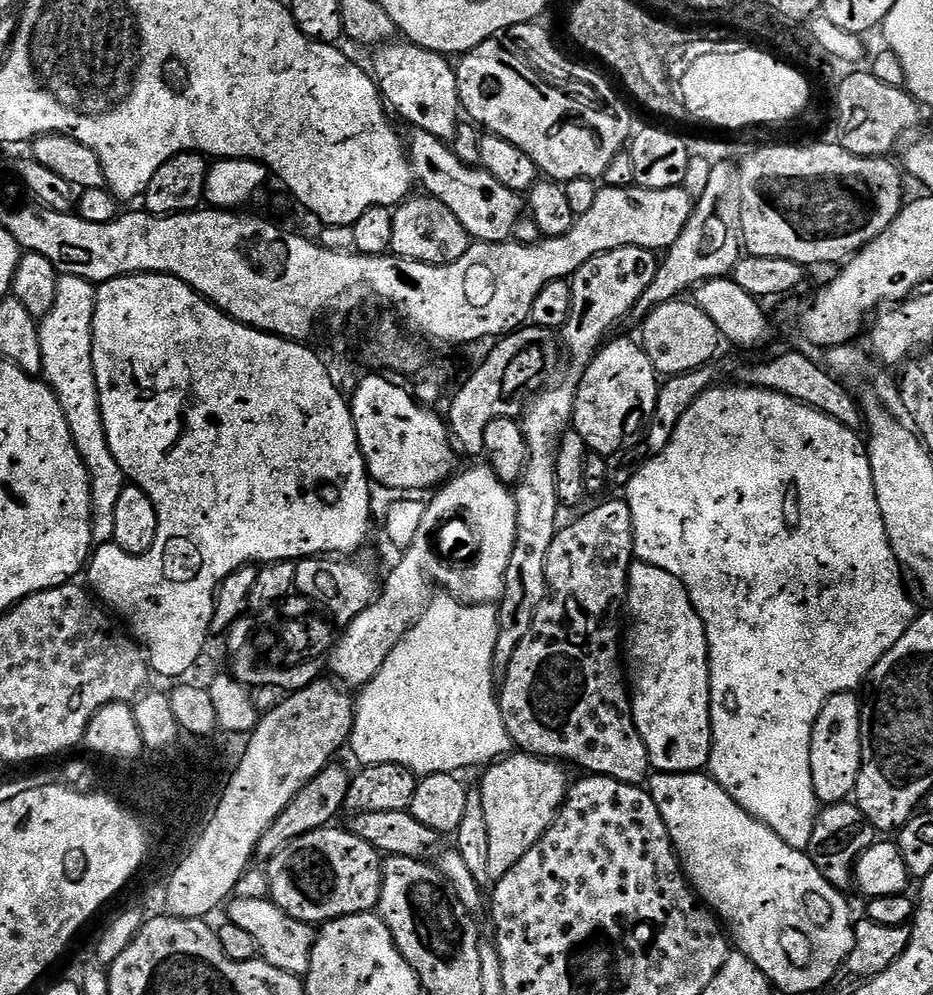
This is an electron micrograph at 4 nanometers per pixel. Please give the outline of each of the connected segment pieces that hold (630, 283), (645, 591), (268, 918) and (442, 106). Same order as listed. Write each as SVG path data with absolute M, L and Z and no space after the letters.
M626 246L590 258L586 266L572 275L570 318L562 329L562 344L566 349L566 356L572 359L577 370L587 368L588 363L596 357L606 340L604 332L610 331L623 316L631 317L633 306L638 298L642 298L642 290L646 290L646 286L654 282L657 263L657 253L650 249Z
M633 563L628 572L626 635L622 656L630 681L632 717L646 742L649 765L656 772L700 772L707 769L712 749L712 691L708 665L708 639L702 618L690 602L687 590L674 574L653 564Z
M236 896L227 905L226 911L228 911L227 923L254 934L254 942L258 942L260 956L265 962L270 966L278 966L295 976L307 977L312 947L317 934L317 929L313 925L302 922L298 918L290 918L290 914L283 912L270 898L263 900Z
M385 42L371 53L373 56L370 75L375 80L385 105L395 115L397 112L408 126L426 130L426 134L434 134L434 138L439 140L453 141L455 132L462 123L453 61L448 61L451 59L443 52L426 50L411 42L396 43Z

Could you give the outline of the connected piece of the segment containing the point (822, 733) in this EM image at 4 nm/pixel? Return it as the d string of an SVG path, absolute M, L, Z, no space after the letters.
M851 692L834 694L822 706L822 714L818 714L810 746L810 774L814 778L814 794L821 805L845 803L856 791L862 758L861 703L861 697Z

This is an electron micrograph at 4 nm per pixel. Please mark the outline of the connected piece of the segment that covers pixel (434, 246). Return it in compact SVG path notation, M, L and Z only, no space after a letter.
M427 194L419 195L413 195L405 200L392 213L394 218L392 252L407 260L417 260L427 264L453 264L458 262L458 258L462 258L462 254L466 254L468 247L474 243L472 237L468 235L468 232L462 226L462 222L458 222L458 218L454 218L454 213L442 202L438 202L433 196Z

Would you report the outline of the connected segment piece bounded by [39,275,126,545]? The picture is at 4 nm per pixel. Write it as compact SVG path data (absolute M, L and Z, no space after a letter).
M61 275L58 282L58 294L54 298L54 310L46 314L40 321L40 345L42 346L42 366L40 372L45 384L52 387L52 393L58 398L62 412L66 414L66 424L70 426L70 434L74 438L74 446L90 474L92 483L92 538L97 545L114 541L114 509L122 494L126 477L122 466L118 466L118 458L114 458L114 450L110 450L110 442L106 438L106 426L102 422L102 406L98 394L98 382L94 378L94 354L92 353L92 327L94 326L94 310L96 309L97 285L77 276Z

